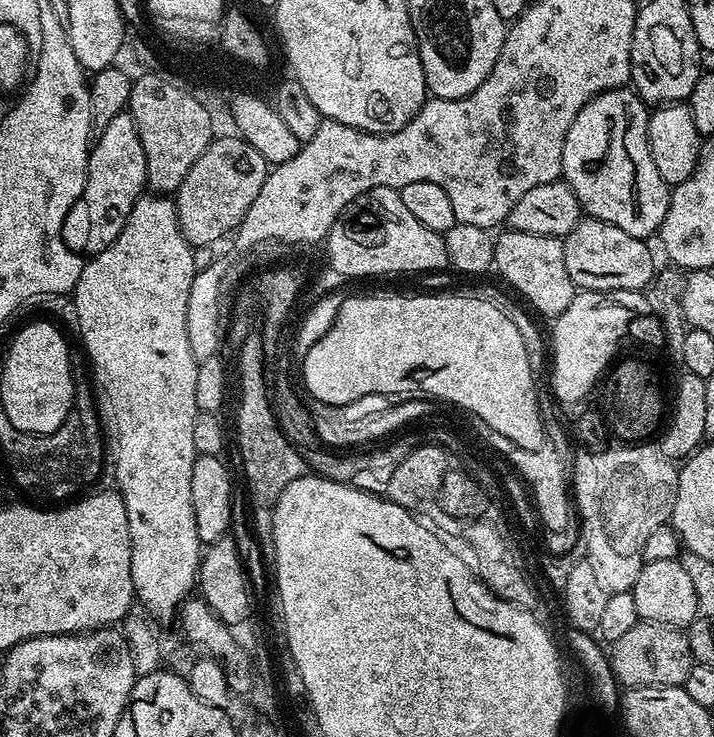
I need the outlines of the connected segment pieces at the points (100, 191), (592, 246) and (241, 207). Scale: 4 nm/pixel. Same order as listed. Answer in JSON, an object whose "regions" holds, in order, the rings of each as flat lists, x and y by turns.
{"regions":[[[122,111,95,137,88,154,88,173,82,197,82,209,88,215,88,244,92,250,105,248,126,226,130,210,145,191,146,154,142,150,142,138,134,126,134,118]],[[581,218,570,230,570,234,563,237,564,253,566,254,566,274,570,274,572,283,577,289,586,292,609,292,610,290,647,289,647,284,653,283,658,267,652,261,652,252,645,241,634,238,634,234,626,234,626,230,618,230,618,226,610,226,610,222,602,222,591,218]],[[239,135,213,139,208,149,190,166,190,174,174,193,174,203,182,234,193,246,212,246,215,240,235,233,246,210,258,198,262,182,266,182,270,165,262,154]]]}

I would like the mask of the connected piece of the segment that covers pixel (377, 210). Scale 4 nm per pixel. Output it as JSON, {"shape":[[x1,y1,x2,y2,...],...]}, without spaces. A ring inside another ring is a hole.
{"shape":[[371,188,350,202,328,232,326,247,327,267,347,278,384,276,387,272,436,272,449,267,443,235,413,218,394,188]]}

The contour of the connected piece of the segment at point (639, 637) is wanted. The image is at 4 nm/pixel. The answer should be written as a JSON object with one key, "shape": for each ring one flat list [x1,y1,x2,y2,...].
{"shape":[[641,620,629,632,610,646,610,659,616,681,625,689,642,686,681,687,690,678,693,658,690,642,681,629,667,624,654,624]]}

